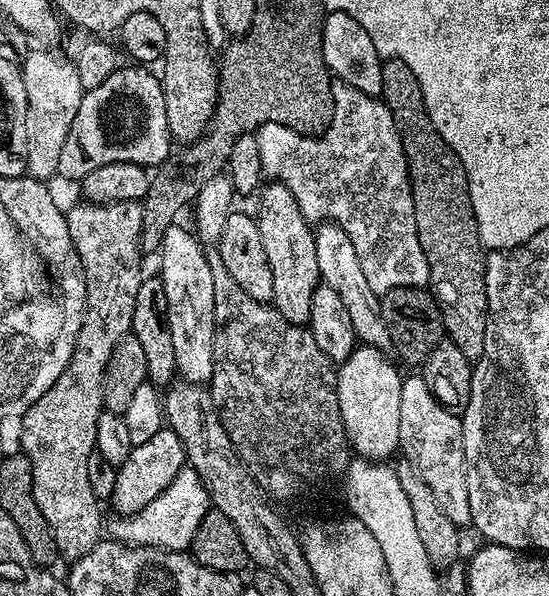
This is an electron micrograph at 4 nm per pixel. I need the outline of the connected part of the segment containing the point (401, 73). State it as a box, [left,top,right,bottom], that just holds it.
[381,59,489,361]

